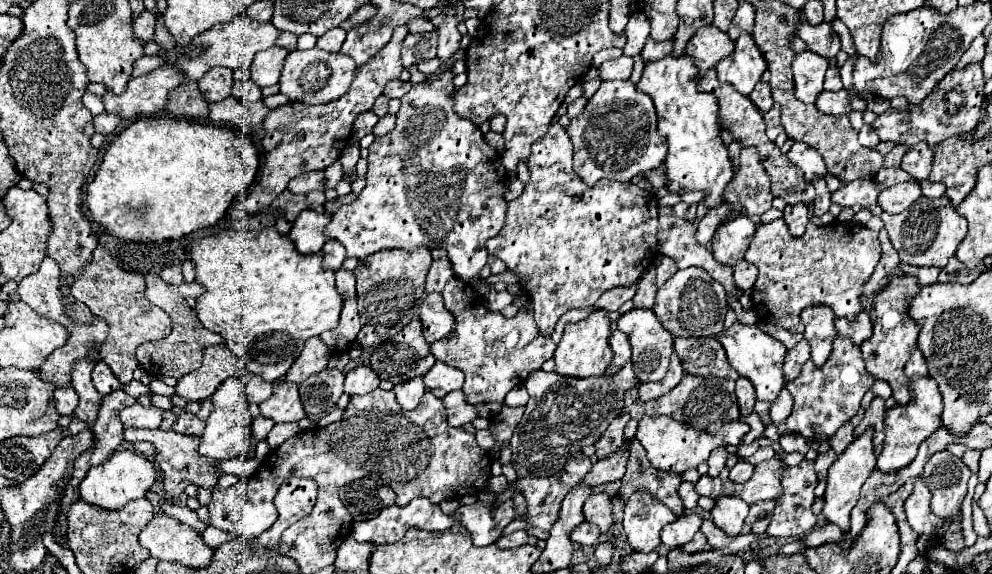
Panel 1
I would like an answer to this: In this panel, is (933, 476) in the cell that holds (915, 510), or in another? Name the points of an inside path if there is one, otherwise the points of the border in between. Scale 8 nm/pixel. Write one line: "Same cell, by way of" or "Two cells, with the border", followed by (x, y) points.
Two cells, with the border (921, 477), (931, 492), (930, 508), (932, 512), (946, 520)

